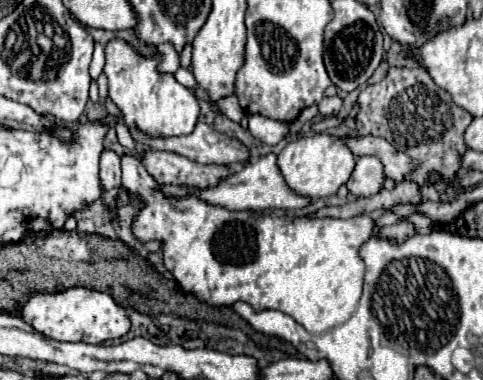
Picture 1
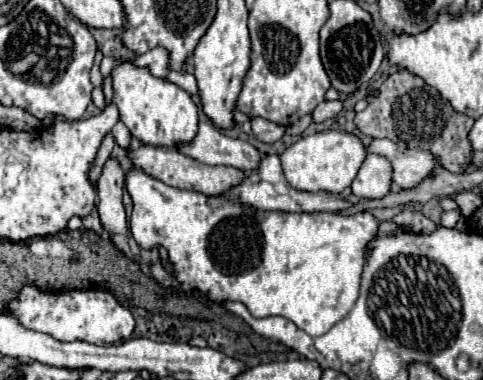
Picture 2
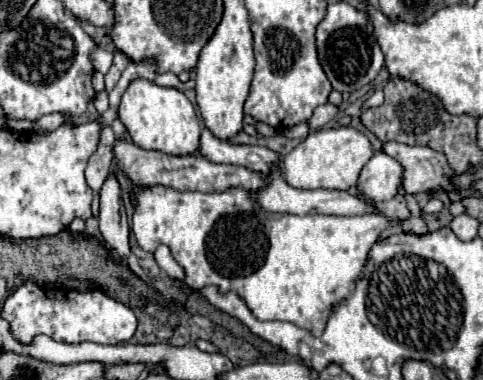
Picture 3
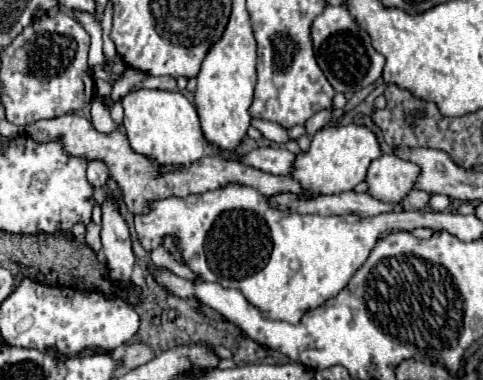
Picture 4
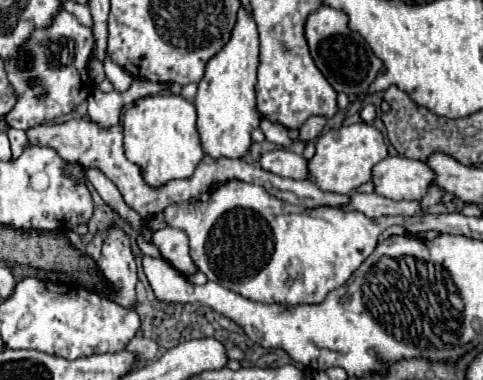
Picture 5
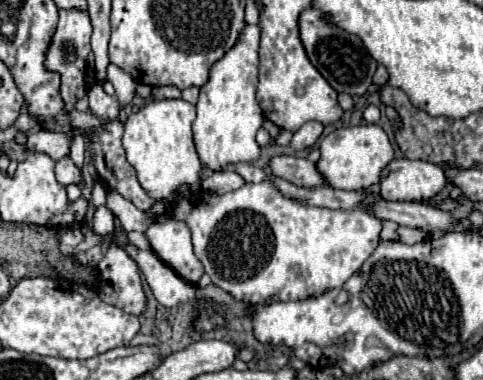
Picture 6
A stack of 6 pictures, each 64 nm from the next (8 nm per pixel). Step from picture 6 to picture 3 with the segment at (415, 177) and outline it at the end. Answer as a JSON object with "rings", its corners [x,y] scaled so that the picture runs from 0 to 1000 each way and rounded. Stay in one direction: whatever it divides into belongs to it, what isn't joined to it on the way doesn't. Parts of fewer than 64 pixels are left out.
{"rings":[[[778,400],[745,458],[745,474],[741,474],[745,516],[770,532],[812,526],[832,495],[832,458],[836,458],[836,442],[820,416],[795,400]]]}

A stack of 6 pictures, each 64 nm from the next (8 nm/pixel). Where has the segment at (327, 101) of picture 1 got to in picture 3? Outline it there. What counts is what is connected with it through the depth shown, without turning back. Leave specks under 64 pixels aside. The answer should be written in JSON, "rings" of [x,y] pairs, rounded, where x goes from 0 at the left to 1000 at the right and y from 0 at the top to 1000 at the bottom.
{"rings":[[[671,274],[671,279],[654,284],[654,295],[646,300],[646,311],[638,316],[642,342],[658,342],[658,337],[675,332],[683,316],[692,316],[696,295],[700,295],[700,284],[696,284],[696,279],[687,279],[687,274]]]}

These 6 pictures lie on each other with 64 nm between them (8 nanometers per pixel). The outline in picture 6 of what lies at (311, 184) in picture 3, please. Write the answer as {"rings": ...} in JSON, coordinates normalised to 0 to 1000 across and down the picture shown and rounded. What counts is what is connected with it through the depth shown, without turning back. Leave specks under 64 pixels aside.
{"rings":[[[783,326],[704,337],[679,353],[663,379],[663,405],[663,453],[675,463],[687,495],[704,500],[749,500],[783,484],[791,474],[791,447],[816,421],[816,389]]]}

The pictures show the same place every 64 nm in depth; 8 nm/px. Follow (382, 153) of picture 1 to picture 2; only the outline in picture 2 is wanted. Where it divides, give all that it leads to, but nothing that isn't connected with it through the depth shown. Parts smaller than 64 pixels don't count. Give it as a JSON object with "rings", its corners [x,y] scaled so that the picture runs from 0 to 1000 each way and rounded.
{"rings":[[[774,368],[762,400],[791,405],[812,426],[816,479],[836,500],[861,495],[874,474],[882,474],[882,463],[894,463],[894,453],[911,442],[911,421],[894,400],[853,395],[812,368]]]}

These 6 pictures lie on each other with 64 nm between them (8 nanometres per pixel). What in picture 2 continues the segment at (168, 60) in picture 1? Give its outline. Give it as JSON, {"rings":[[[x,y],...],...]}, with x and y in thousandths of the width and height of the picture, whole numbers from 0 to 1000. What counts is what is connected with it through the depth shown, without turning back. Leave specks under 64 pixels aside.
{"rings":[[[319,126],[294,147],[277,153],[282,179],[311,179],[311,195],[323,205],[340,205],[348,195],[348,137],[340,126]]]}

